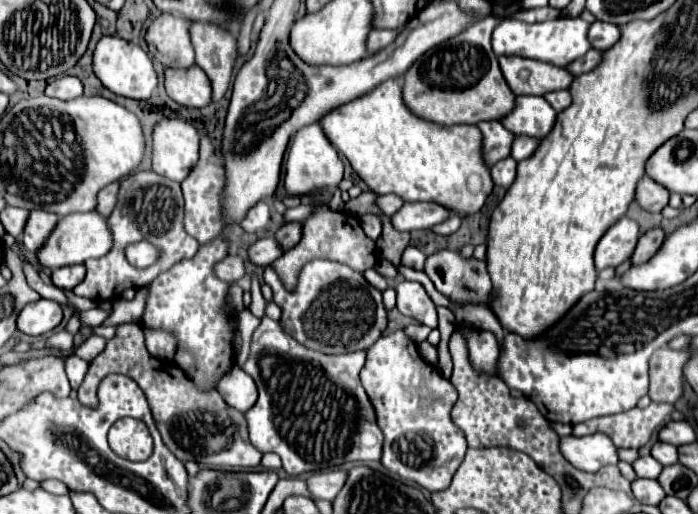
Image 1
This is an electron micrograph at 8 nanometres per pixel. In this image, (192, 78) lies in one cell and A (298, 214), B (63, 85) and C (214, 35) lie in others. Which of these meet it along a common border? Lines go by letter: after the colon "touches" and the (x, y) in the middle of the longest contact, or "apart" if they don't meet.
A: apart
B: apart
C: touches (208, 77)

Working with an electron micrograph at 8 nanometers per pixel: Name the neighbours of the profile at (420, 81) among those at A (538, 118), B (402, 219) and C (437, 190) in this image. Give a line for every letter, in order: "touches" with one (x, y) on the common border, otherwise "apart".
A: touches (512, 110)
B: apart
C: touches (426, 118)

